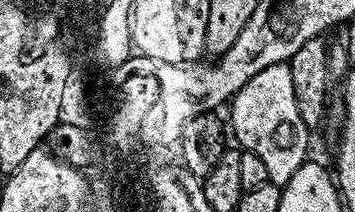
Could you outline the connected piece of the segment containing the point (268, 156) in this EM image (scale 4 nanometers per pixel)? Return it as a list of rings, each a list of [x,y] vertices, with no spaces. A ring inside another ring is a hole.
[[[278,63],[277,65],[269,65],[269,69],[261,69],[261,73],[257,73],[247,84],[237,92],[233,99],[230,100],[229,108],[231,107],[231,123],[229,119],[229,127],[233,132],[235,130],[235,139],[243,151],[252,151],[257,153],[257,157],[261,157],[267,169],[267,177],[270,182],[285,185],[293,177],[293,173],[297,173],[301,169],[303,163],[308,162],[309,155],[307,155],[307,142],[310,141],[312,132],[305,125],[305,121],[301,121],[301,113],[297,111],[297,97],[293,94],[293,73],[287,63]]]

